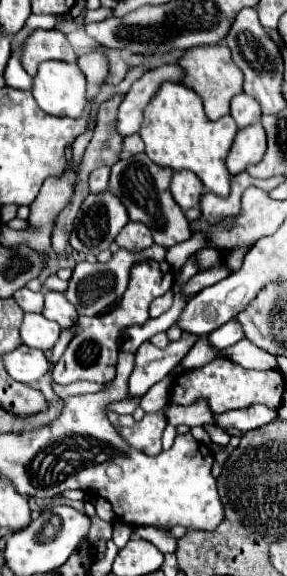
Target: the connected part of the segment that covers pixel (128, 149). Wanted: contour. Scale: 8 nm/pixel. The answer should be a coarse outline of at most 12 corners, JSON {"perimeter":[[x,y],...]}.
{"perimeter":[[139,134],[123,140],[121,160],[143,152]]}

